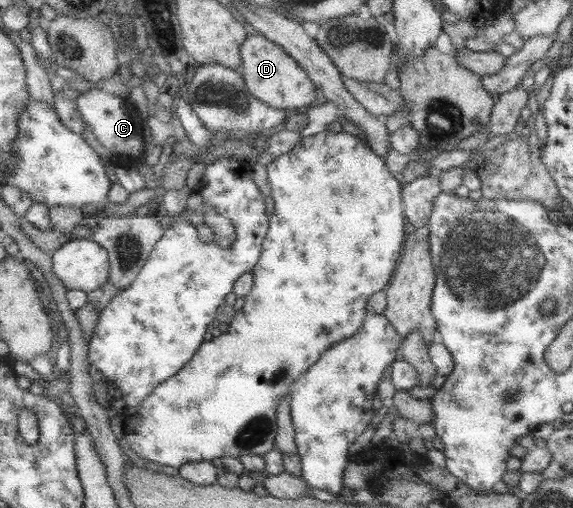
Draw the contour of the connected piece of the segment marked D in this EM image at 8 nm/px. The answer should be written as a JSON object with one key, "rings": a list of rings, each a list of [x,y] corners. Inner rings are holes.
{"rings":[[[261,35],[251,36],[242,46],[243,67],[241,72],[246,78],[251,94],[281,110],[304,108],[319,98],[318,86],[311,75],[303,68],[298,59],[293,58],[285,47]]]}

